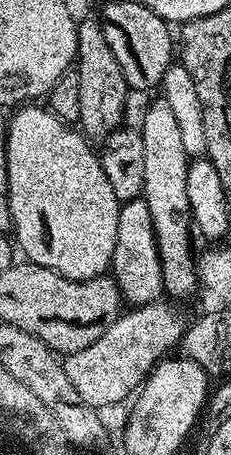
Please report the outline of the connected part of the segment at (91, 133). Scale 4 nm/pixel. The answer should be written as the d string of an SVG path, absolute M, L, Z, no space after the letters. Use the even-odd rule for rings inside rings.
M82 18L78 22L75 76L79 91L79 115L76 122L90 140L104 141L112 131L122 126L125 98L131 95L131 89L125 83L123 69L119 69L119 61L115 61L115 53L111 53L111 45L107 45L107 37L96 18Z

